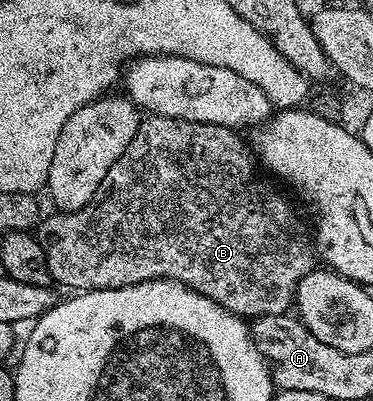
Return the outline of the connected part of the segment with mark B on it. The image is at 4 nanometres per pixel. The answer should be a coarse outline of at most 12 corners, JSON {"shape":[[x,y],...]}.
{"shape":[[141,118],[52,283],[285,314],[318,255],[231,127]]}

